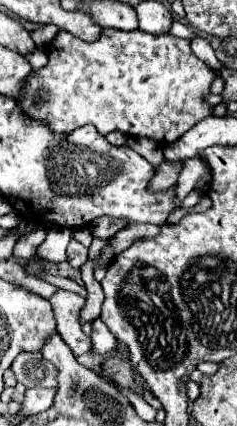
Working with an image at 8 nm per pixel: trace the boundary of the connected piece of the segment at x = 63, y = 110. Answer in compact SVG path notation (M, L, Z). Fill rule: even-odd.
M105 29L99 41L85 43L67 31L59 31L49 45L49 63L43 69L31 71L17 101L29 117L45 121L55 133L69 133L83 125L95 125L103 135L107 135L109 131L121 131L125 135L173 143L213 111L213 107L205 103L213 73L191 51L189 43L189 39L181 39L175 35L151 35L139 29Z

